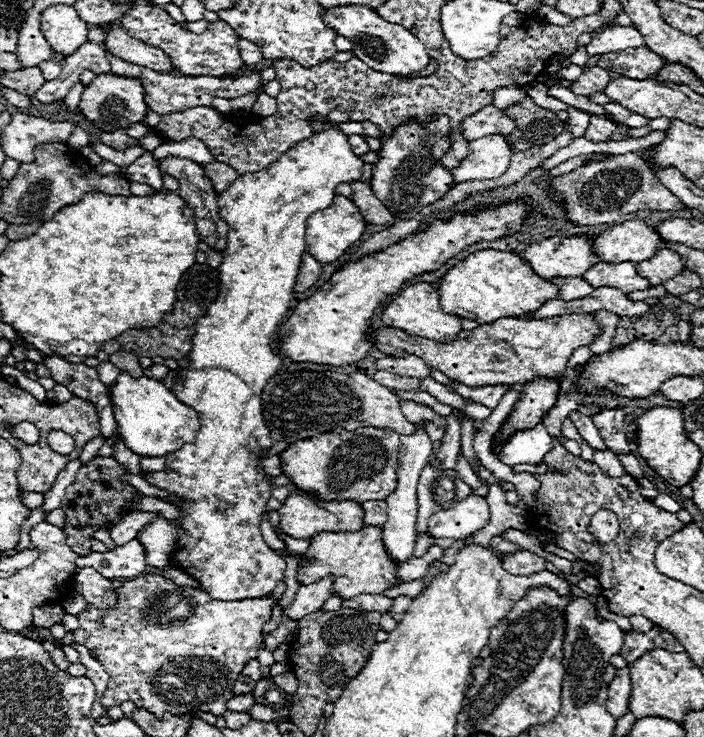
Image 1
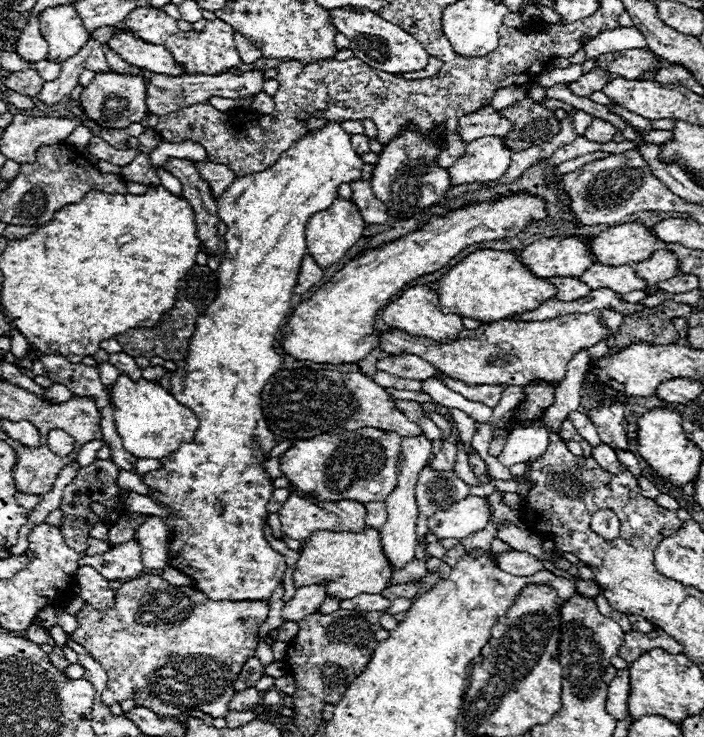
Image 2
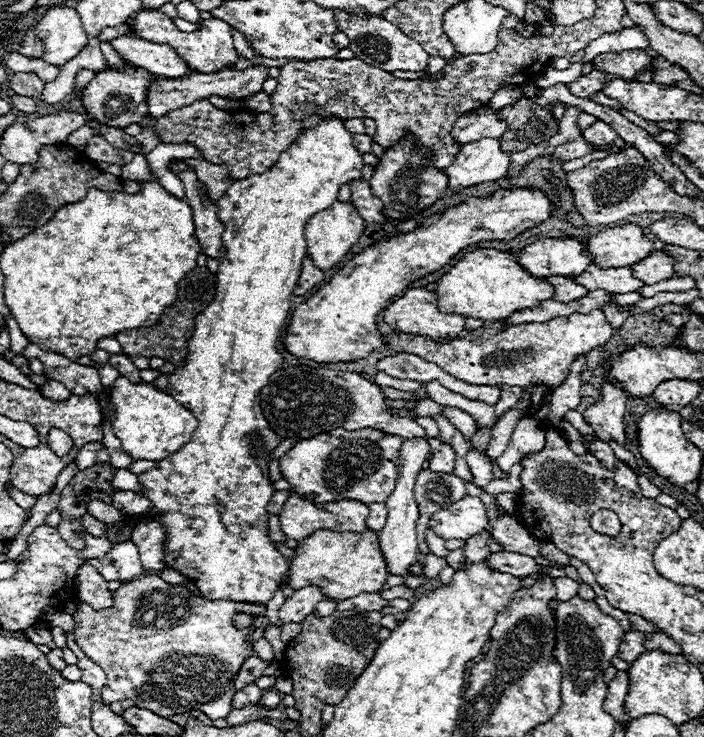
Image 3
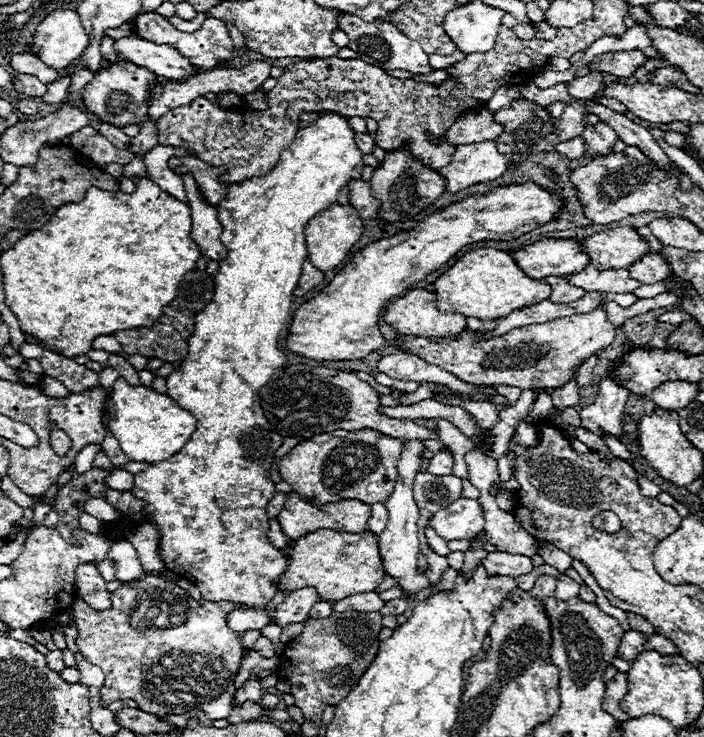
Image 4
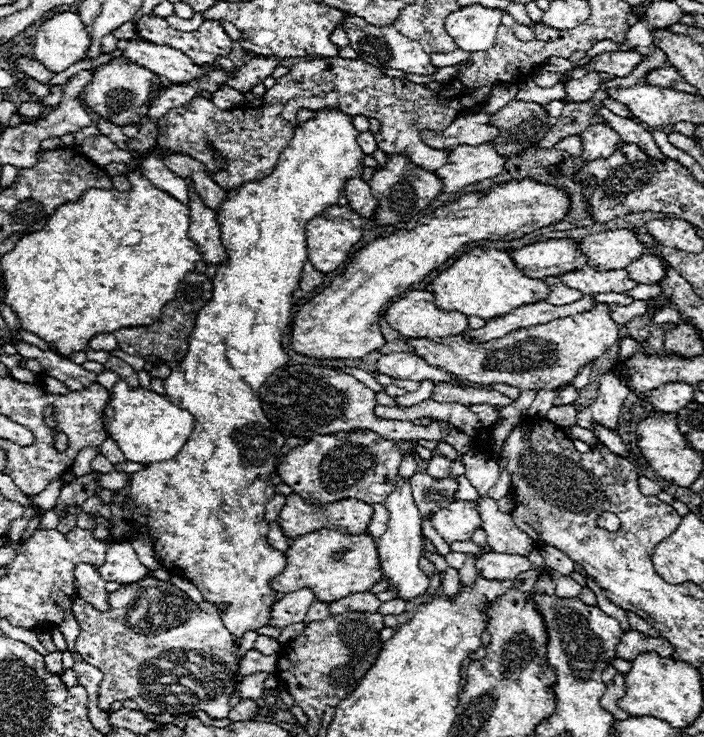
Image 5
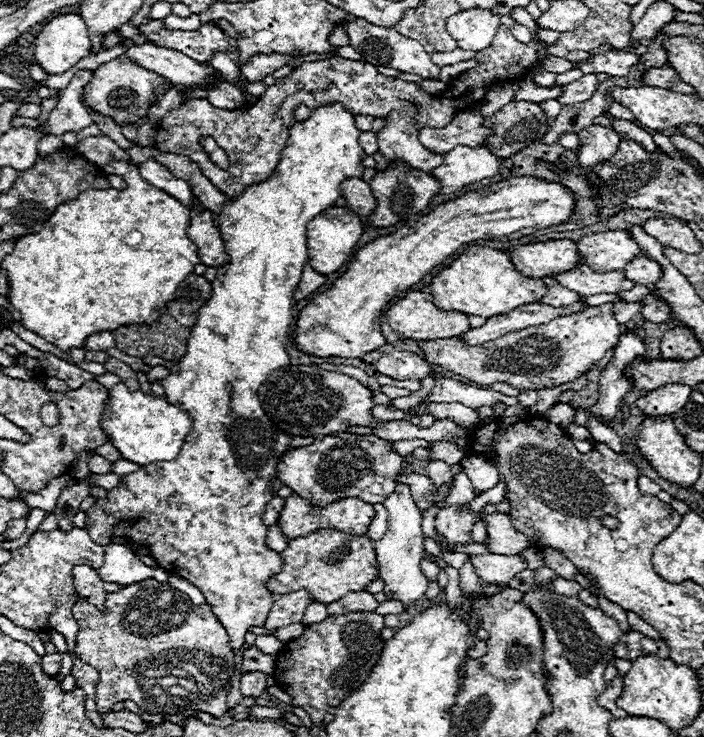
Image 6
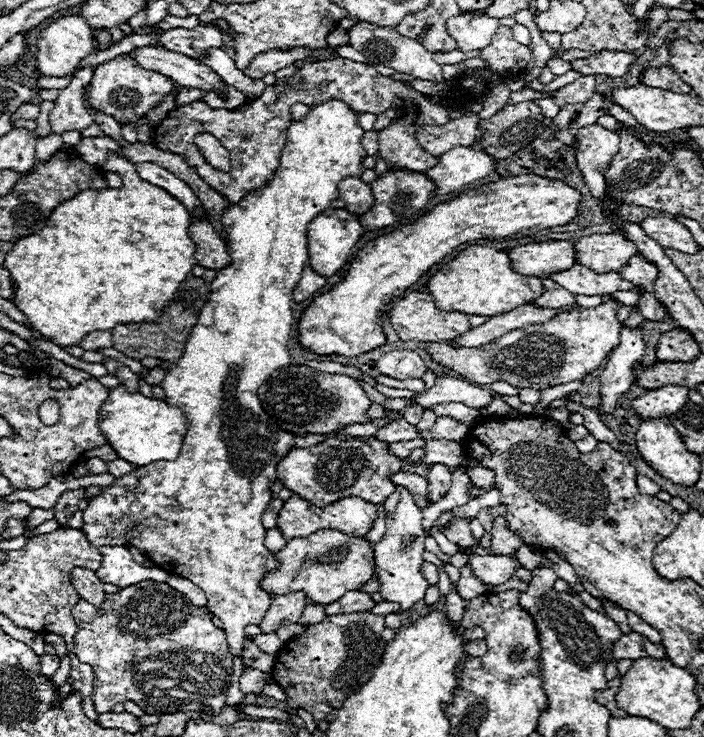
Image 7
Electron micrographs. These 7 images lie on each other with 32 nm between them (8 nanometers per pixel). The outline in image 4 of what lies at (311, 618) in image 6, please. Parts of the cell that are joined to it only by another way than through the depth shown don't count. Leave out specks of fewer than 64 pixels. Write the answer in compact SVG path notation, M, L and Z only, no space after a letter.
M316 602L314 608L310 610L308 618L328 618L332 614L332 602Z

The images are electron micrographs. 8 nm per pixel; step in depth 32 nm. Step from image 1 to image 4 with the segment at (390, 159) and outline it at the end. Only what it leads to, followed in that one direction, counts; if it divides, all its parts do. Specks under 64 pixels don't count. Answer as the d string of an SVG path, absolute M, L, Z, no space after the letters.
M396 150L396 152L388 152L386 160L374 170L374 176L370 178L370 186L374 198L382 202L378 216L384 222L404 222L416 216L426 206L430 206L436 198L440 198L444 194L446 182L436 170L430 170L420 162L416 162L408 150Z

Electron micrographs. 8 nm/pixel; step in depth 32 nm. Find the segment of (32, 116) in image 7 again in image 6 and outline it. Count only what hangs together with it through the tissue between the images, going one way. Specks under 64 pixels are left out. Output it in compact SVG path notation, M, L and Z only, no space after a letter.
M32 102L20 104L20 108L16 110L16 116L18 118L38 118L40 116L40 106L32 104Z

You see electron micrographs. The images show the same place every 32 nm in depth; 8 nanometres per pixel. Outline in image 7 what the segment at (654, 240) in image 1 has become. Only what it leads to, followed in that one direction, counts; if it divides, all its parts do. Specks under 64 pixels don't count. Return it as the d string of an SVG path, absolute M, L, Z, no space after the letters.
M620 232L592 234L574 242L574 254L578 264L598 274L618 272L632 256L636 256L636 246Z

